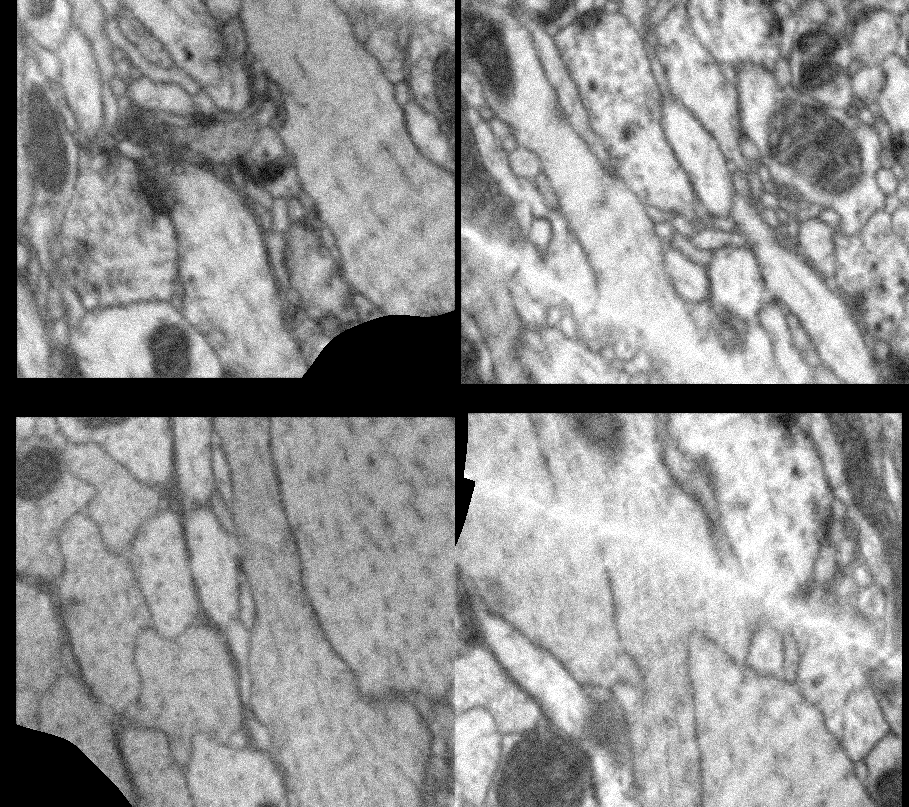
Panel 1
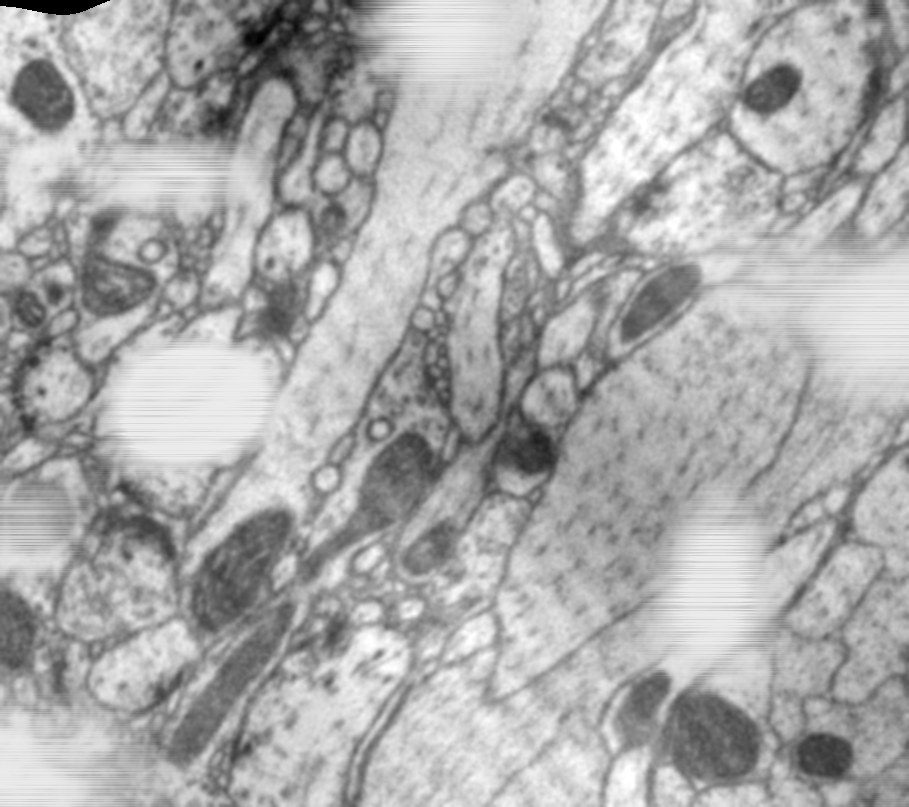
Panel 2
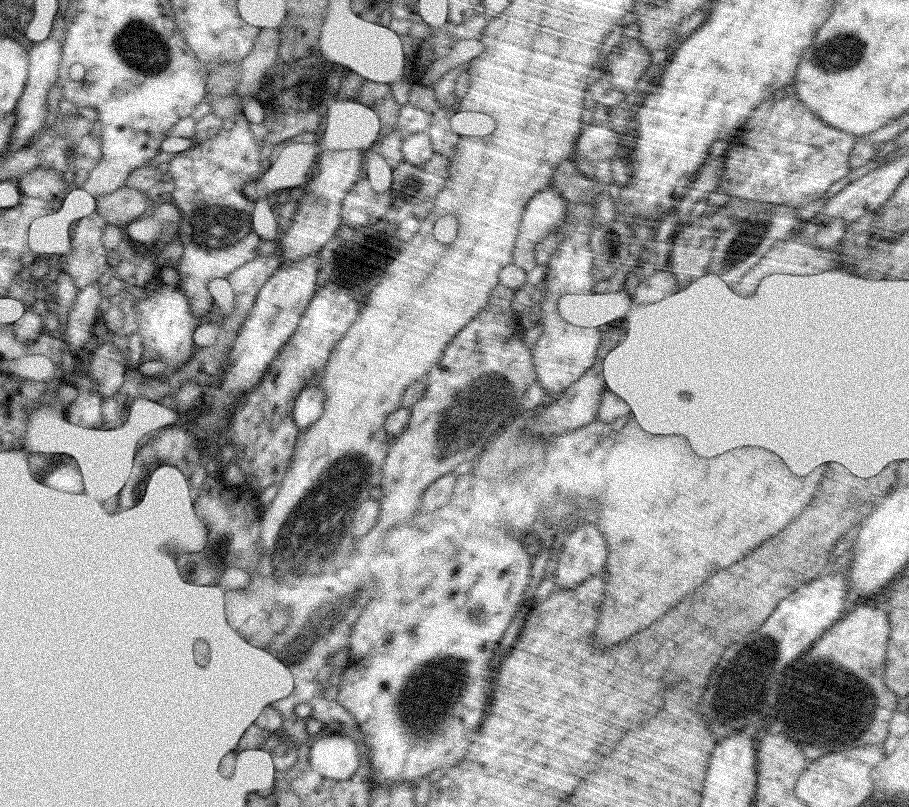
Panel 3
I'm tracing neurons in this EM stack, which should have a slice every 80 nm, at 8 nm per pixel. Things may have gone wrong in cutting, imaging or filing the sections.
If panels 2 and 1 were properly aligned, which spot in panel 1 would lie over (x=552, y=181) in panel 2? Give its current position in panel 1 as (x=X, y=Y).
(x=219, y=132)

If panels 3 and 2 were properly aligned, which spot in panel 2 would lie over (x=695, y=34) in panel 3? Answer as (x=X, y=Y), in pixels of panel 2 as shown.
(x=633, y=91)

